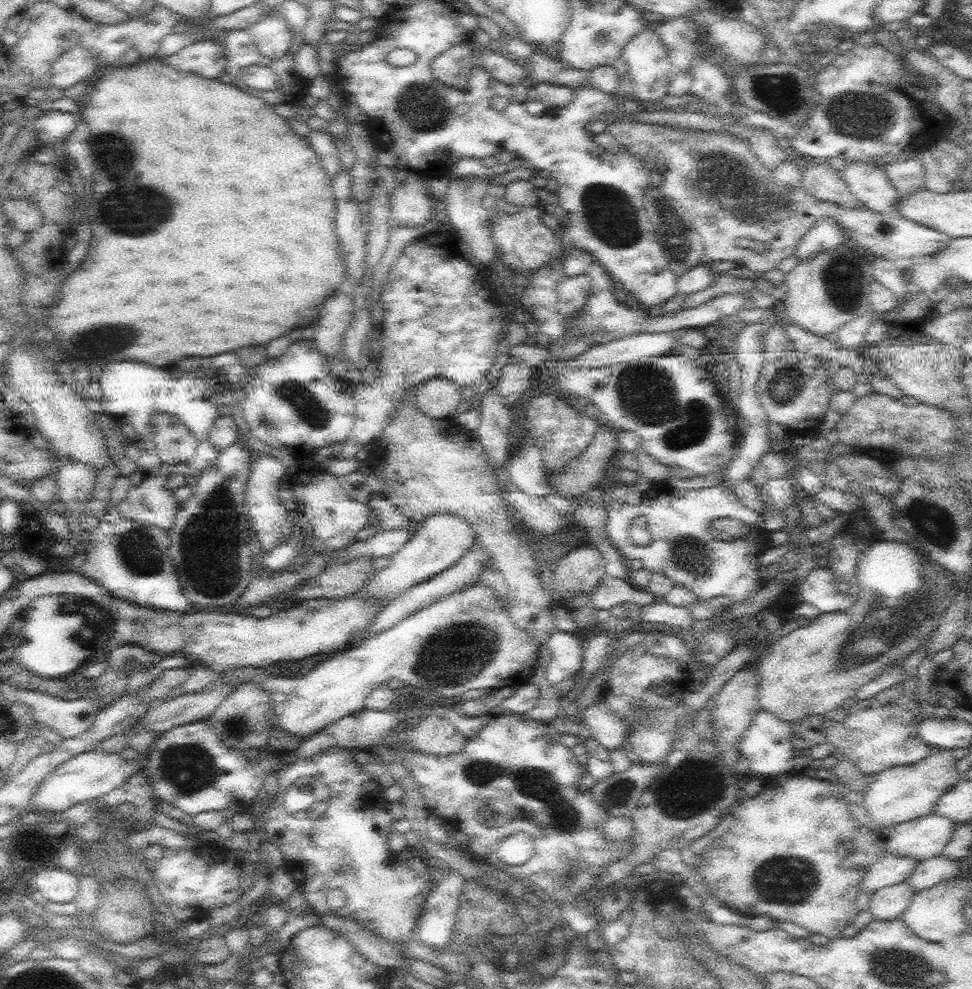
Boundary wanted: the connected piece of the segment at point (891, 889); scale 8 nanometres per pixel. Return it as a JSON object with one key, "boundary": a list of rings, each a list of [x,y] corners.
{"boundary":[[[901,882],[895,886],[885,886],[871,896],[871,900],[867,904],[867,912],[871,914],[873,920],[881,920],[881,922],[895,920],[905,912],[913,894],[915,892],[907,882]]]}

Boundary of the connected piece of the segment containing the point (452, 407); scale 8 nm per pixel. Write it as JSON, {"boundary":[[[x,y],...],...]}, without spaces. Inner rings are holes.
{"boundary":[[[427,380],[413,390],[413,406],[419,414],[433,420],[447,420],[457,414],[457,404],[461,404],[461,388],[449,380]]]}

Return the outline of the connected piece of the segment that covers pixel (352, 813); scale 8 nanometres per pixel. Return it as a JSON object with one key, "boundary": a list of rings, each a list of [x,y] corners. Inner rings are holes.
{"boundary":[[[329,750],[329,752],[321,752],[321,754],[315,754],[315,756],[309,756],[309,758],[301,758],[301,760],[297,760],[297,762],[293,762],[293,764],[289,764],[287,768],[281,768],[281,770],[277,770],[275,772],[275,776],[277,776],[277,780],[279,780],[279,788],[277,788],[277,792],[275,792],[275,796],[273,796],[273,800],[271,800],[271,806],[269,806],[269,810],[263,814],[263,822],[265,822],[265,826],[263,826],[263,842],[271,842],[271,844],[275,844],[281,852],[283,852],[283,856],[285,856],[285,870],[295,878],[295,884],[297,884],[297,890],[301,890],[303,892],[303,896],[305,896],[305,904],[309,906],[309,910],[313,912],[313,914],[317,914],[317,916],[325,916],[325,914],[331,914],[331,910],[329,910],[329,906],[327,906],[327,892],[329,890],[341,890],[341,892],[345,892],[345,896],[347,896],[347,902],[345,902],[345,906],[343,908],[339,908],[337,912],[333,912],[333,914],[337,914],[337,916],[345,916],[345,918],[351,918],[351,920],[355,920],[355,922],[359,922],[359,924],[365,924],[365,922],[373,922],[373,926],[375,926],[375,930],[383,936],[383,938],[387,938],[389,942],[399,942],[399,940],[409,940],[409,936],[413,934],[413,930],[415,930],[415,926],[417,926],[417,916],[419,916],[419,908],[421,906],[425,906],[425,900],[427,900],[427,896],[429,896],[429,892],[433,890],[433,884],[435,884],[435,866],[433,864],[427,864],[427,862],[423,862],[423,860],[415,860],[413,864],[401,864],[401,856],[397,856],[397,854],[391,854],[389,850],[387,850],[387,836],[391,834],[391,824],[393,824],[393,820],[391,820],[391,816],[387,814],[387,802],[385,802],[385,798],[383,798],[383,790],[379,788],[379,786],[375,786],[375,782],[367,776],[367,772],[363,772],[353,760],[351,760],[351,756],[349,756],[349,750],[347,752],[337,752],[337,750]],[[301,776],[311,776],[311,778],[323,778],[323,782],[329,786],[329,806],[327,806],[327,810],[323,812],[323,818],[317,818],[317,820],[295,820],[295,818],[291,818],[287,812],[285,812],[285,790],[297,780],[297,778],[301,778]]]}

